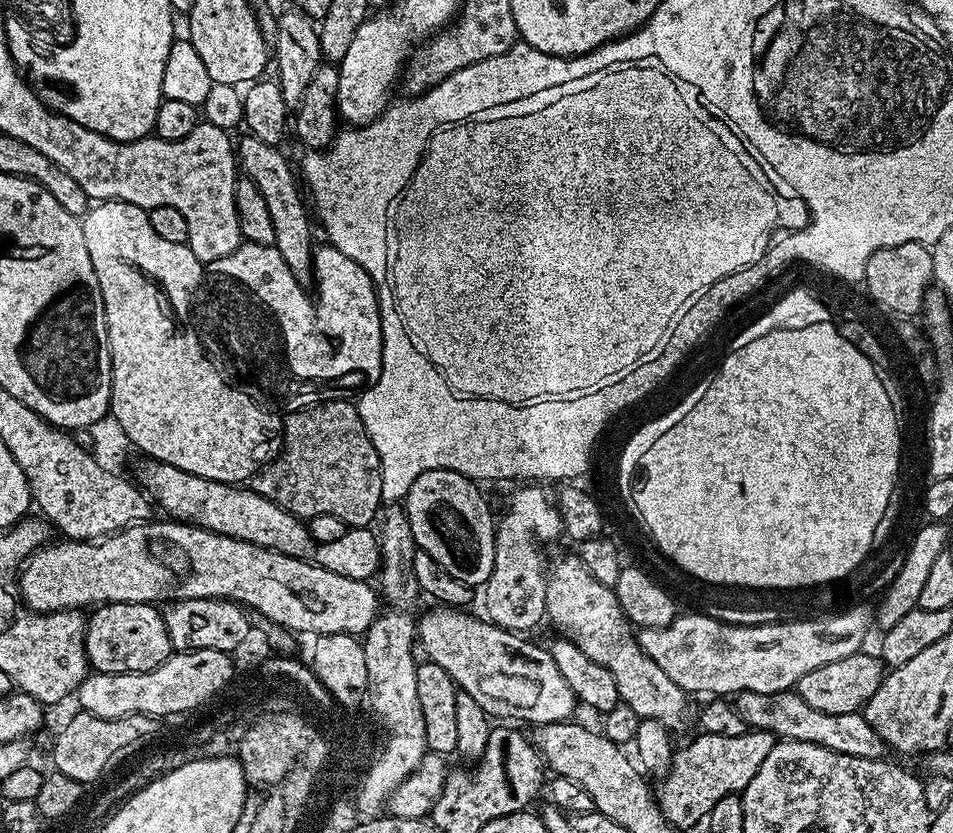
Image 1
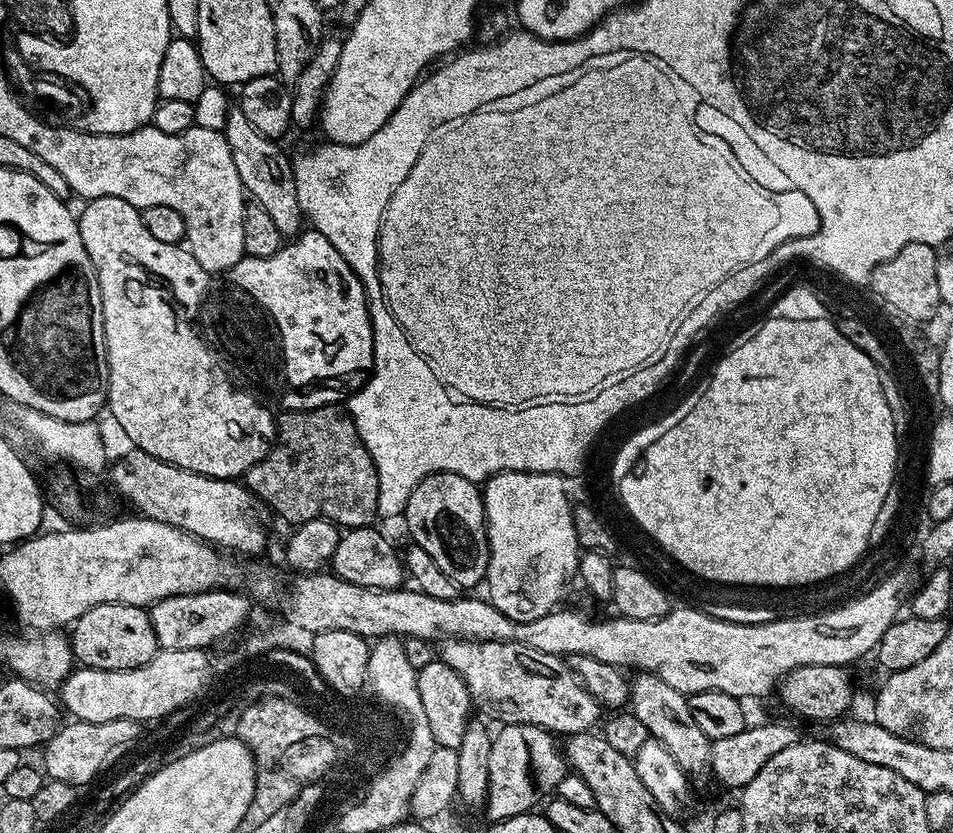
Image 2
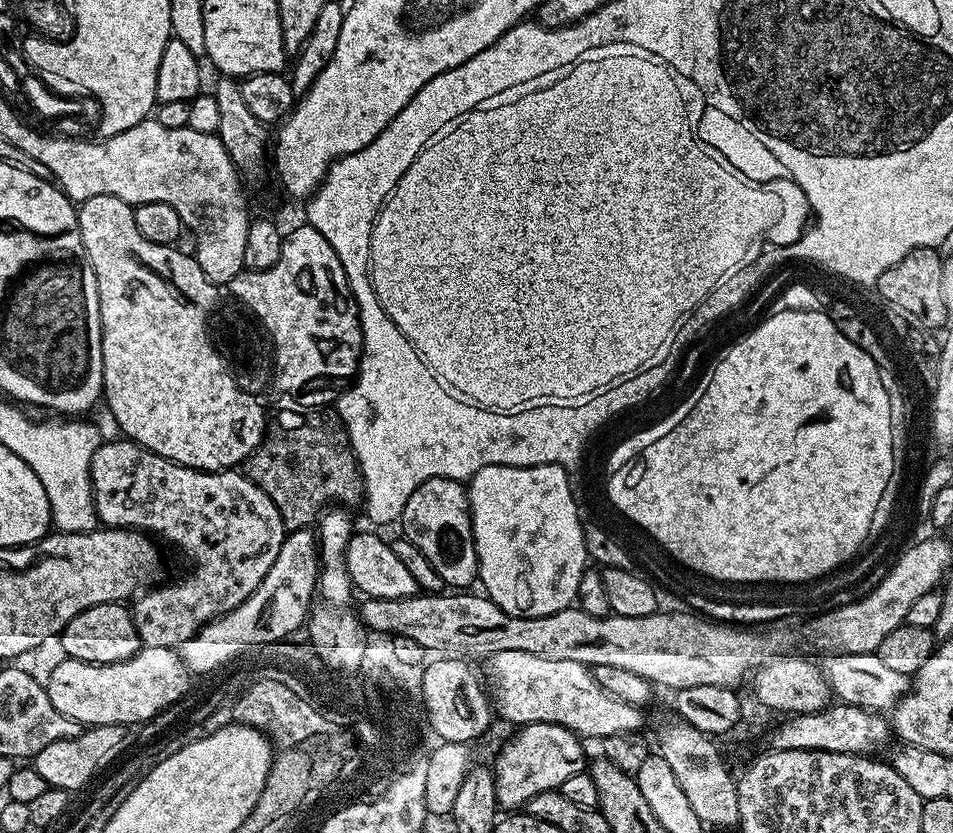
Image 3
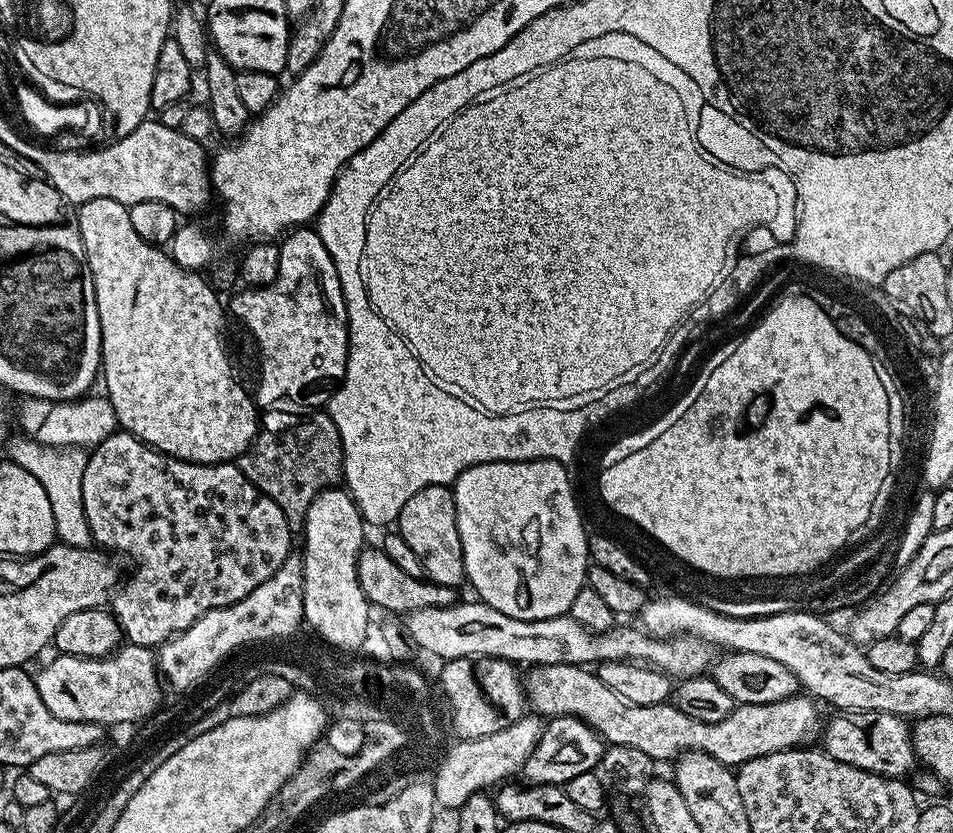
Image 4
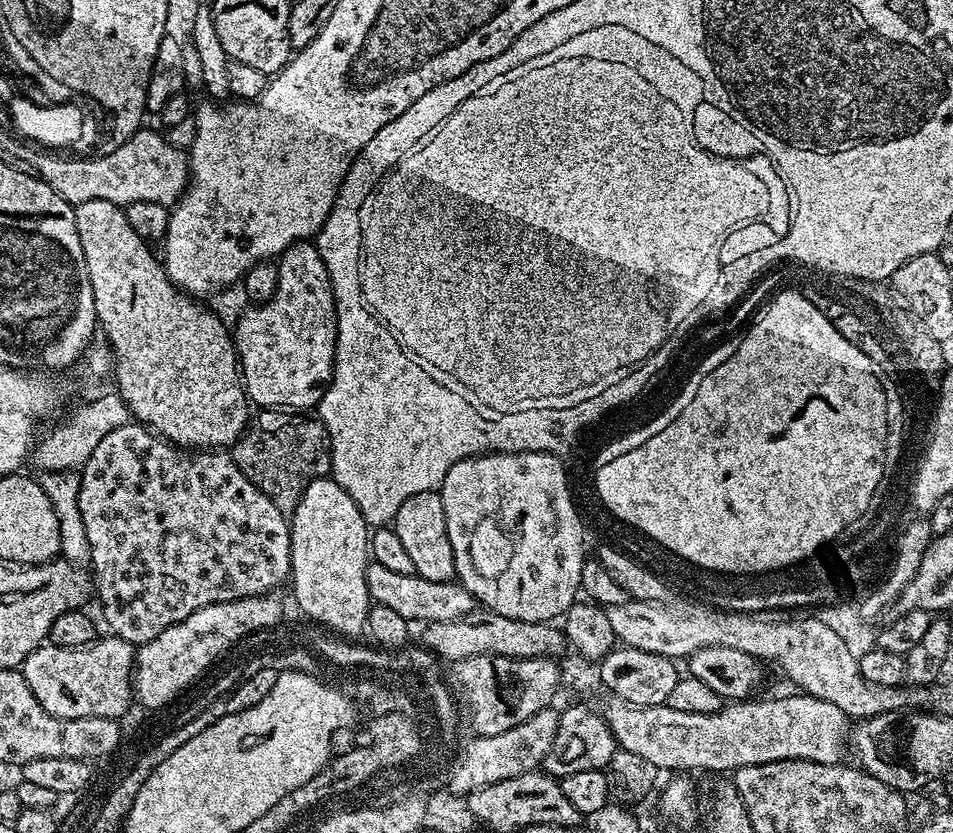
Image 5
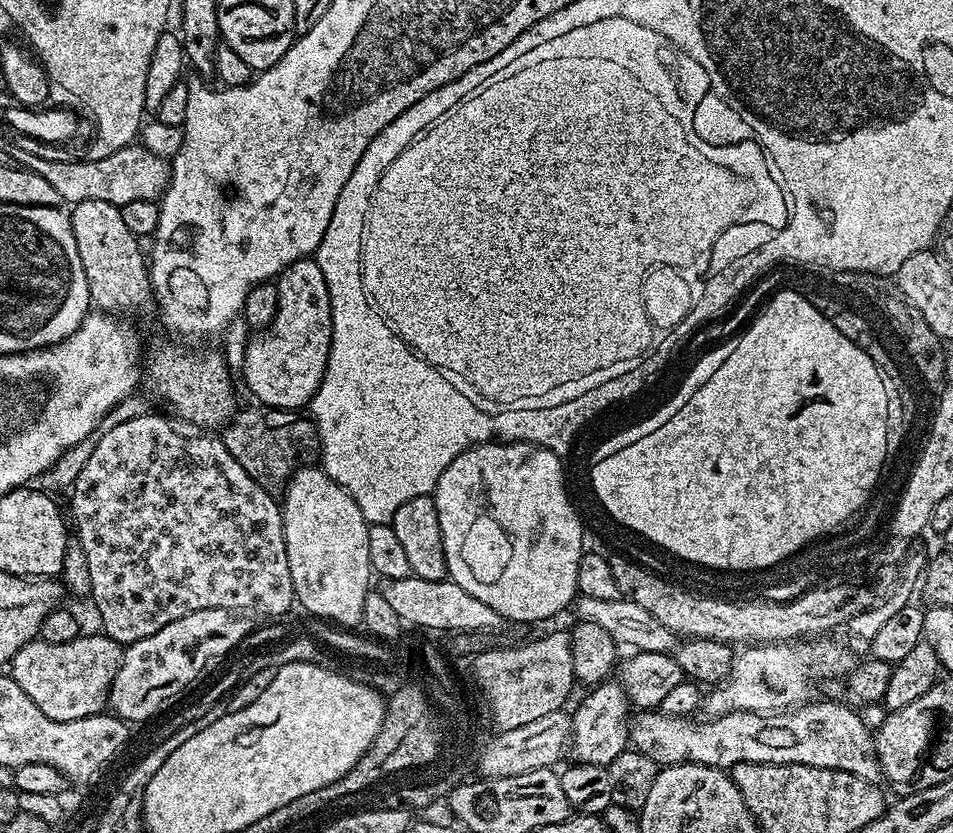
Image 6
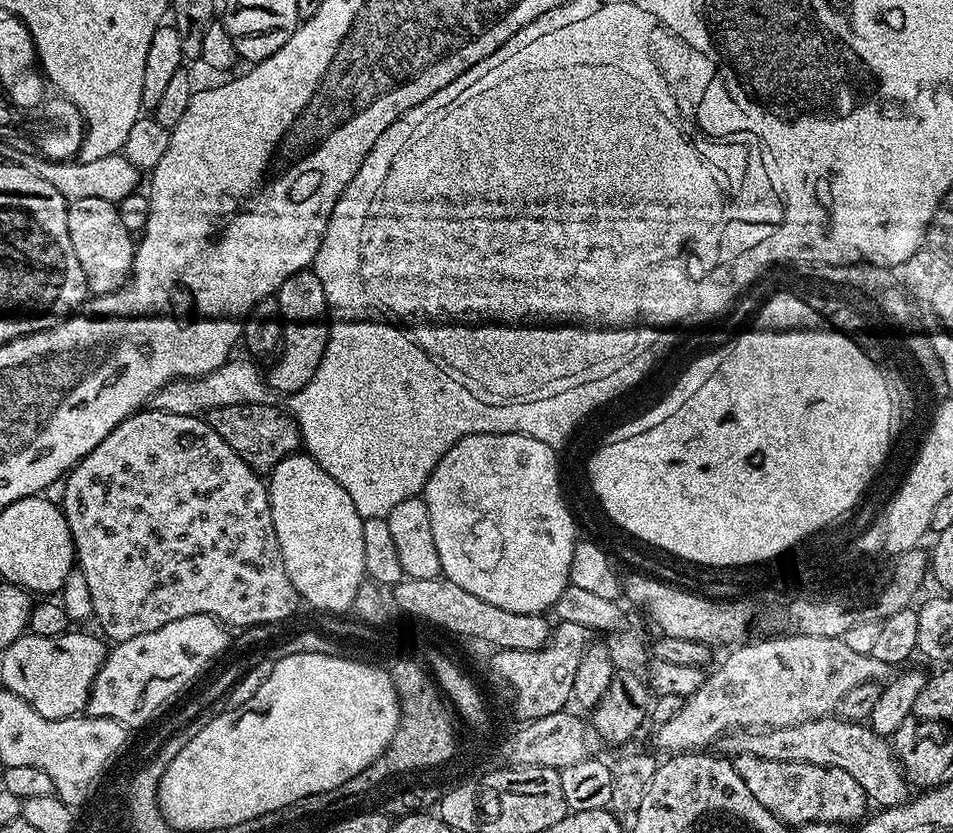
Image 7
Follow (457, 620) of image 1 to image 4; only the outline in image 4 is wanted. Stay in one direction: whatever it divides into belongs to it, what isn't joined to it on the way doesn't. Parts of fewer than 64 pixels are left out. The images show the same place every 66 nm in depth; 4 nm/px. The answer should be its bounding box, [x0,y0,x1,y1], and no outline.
[523,664,822,766]

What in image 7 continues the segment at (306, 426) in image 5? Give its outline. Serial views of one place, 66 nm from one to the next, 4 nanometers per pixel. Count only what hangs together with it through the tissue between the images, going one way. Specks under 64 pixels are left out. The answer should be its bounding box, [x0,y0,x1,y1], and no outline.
[206,404,302,474]

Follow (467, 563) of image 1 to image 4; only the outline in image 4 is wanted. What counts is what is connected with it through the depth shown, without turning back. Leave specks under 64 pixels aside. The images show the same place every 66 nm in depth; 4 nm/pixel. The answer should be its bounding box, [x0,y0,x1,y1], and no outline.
[398,484,465,589]

